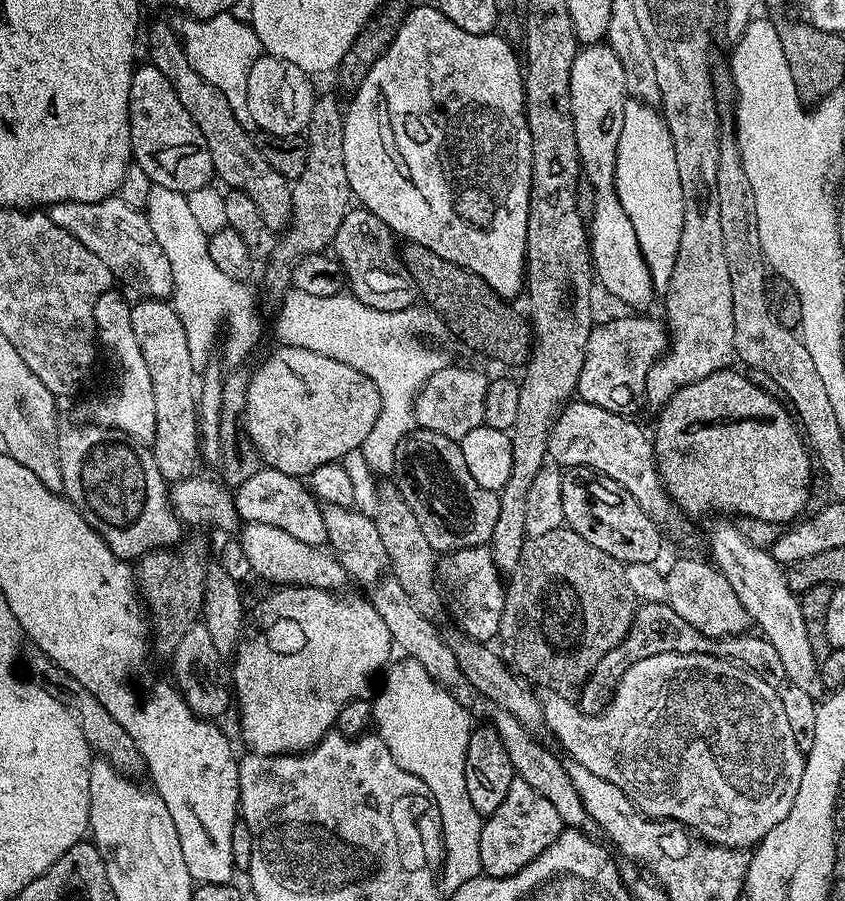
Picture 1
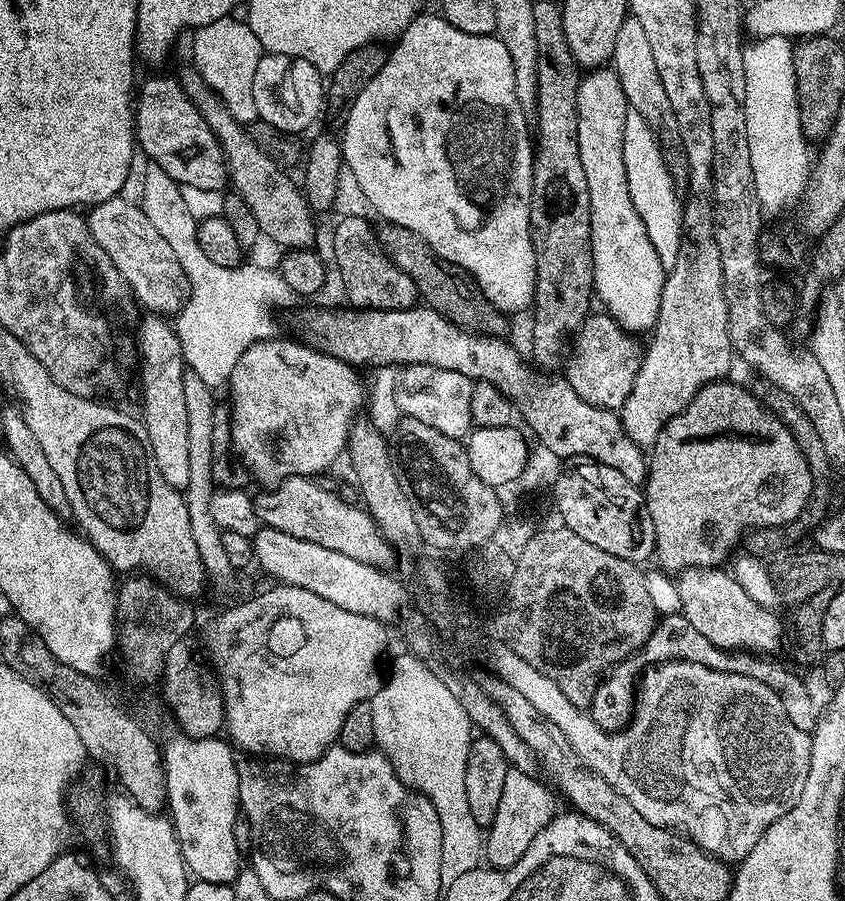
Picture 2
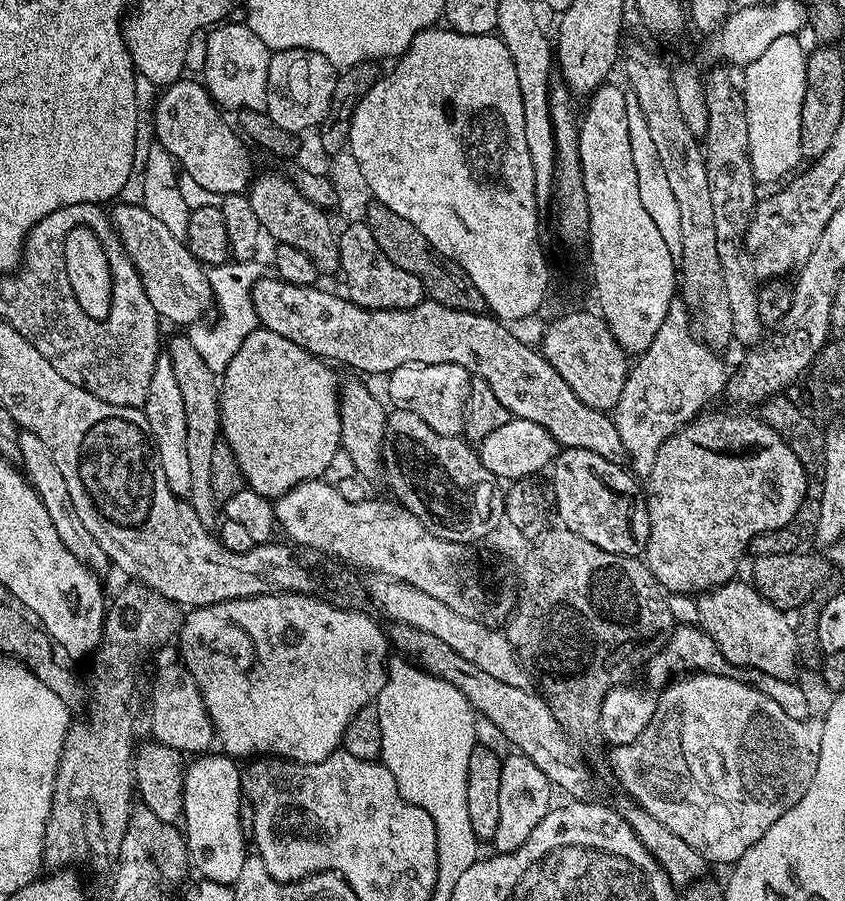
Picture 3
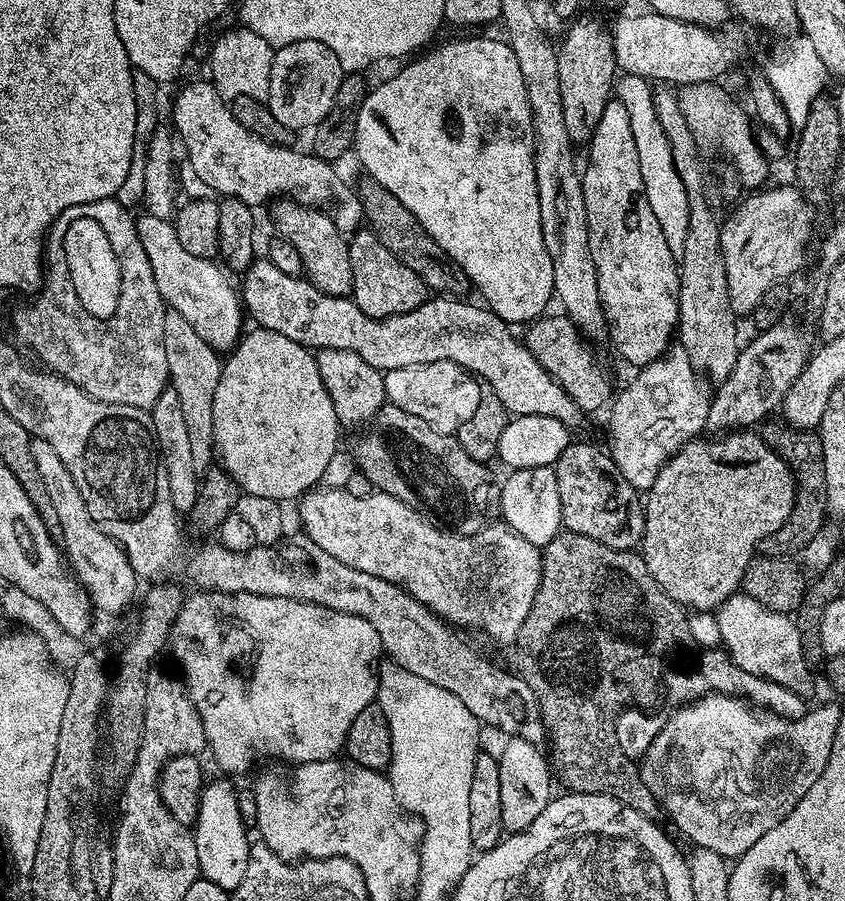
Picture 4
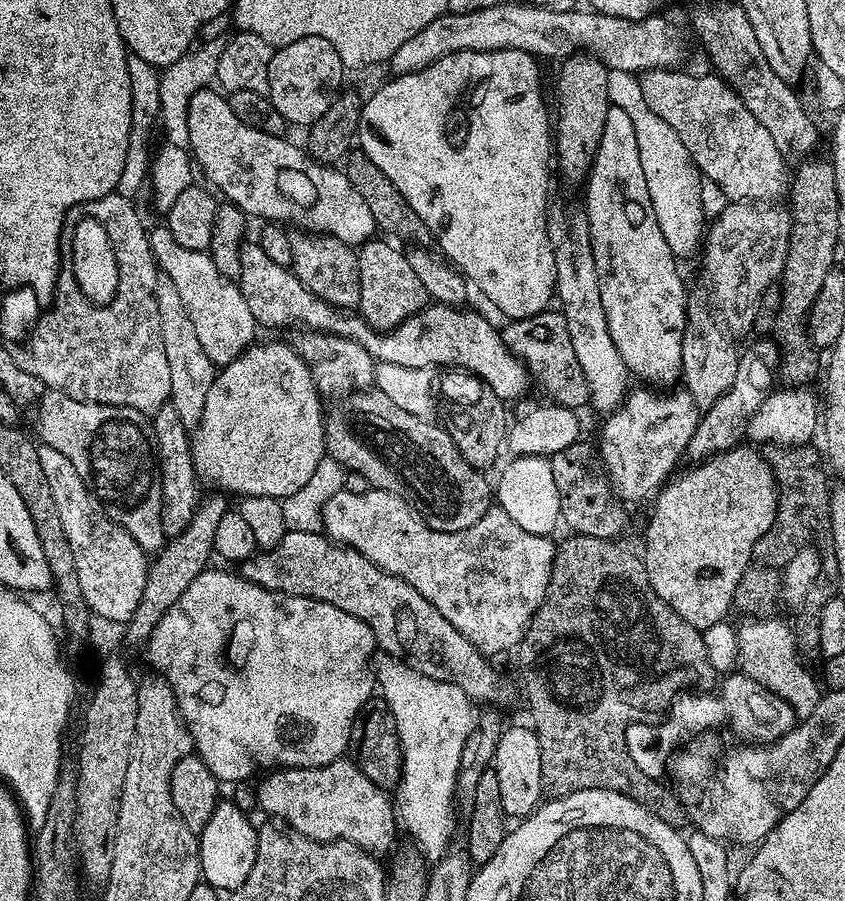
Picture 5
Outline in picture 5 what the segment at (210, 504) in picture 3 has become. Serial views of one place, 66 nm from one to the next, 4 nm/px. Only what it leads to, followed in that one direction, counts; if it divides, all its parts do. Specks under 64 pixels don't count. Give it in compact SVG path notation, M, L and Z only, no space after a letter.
M157 275L156 297L158 298L158 326L162 326L162 350L166 350L166 362L170 365L170 402L182 418L182 426L194 430L200 424L202 410L206 407L206 394L210 394L210 386L214 382L218 368L210 362L210 358L206 358L206 350L202 350L202 342L198 342L194 322L190 322L190 314L186 306L182 306L182 298L168 276Z

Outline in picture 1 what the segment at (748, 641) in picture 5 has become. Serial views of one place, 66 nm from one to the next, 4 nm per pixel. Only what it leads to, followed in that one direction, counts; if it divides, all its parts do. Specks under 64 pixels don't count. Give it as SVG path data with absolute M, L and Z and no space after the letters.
M676 560L672 569L665 575L667 603L694 630L702 630L707 636L738 636L747 633L750 619L746 606L738 602L738 594L734 594L734 586L726 582L715 564L704 560Z

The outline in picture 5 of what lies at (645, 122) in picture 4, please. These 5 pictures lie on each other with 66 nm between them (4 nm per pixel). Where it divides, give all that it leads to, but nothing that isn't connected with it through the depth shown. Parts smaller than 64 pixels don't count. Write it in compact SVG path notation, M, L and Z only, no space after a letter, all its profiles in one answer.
M611 70L606 78L606 94L611 107L626 110L630 114L630 122L634 122L634 134L638 137L638 154L642 157L642 174L646 174L646 186L650 186L650 202L654 206L654 218L658 218L658 227L662 229L662 238L666 238L666 246L670 246L673 256L697 255L702 244L702 228L700 223L704 216L700 213L700 192L696 189L698 169L693 164L686 146L670 130L667 122L662 122L650 106L646 106L646 98L642 98L640 77L635 72Z

